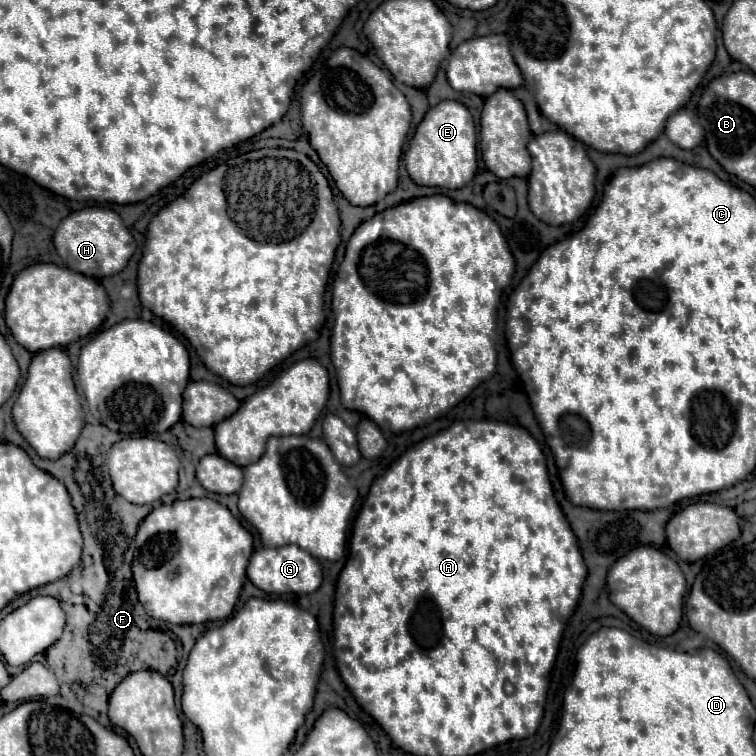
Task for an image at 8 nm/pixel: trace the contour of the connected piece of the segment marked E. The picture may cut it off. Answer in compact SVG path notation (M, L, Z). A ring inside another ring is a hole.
M443 100L433 106L417 126L409 150L405 152L409 176L419 186L463 188L477 172L477 132L471 112L455 100Z

